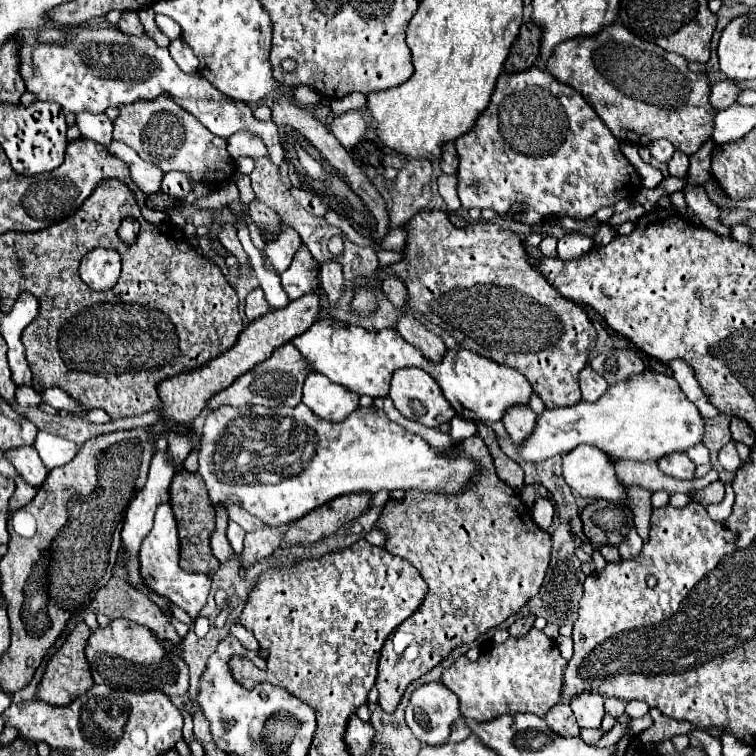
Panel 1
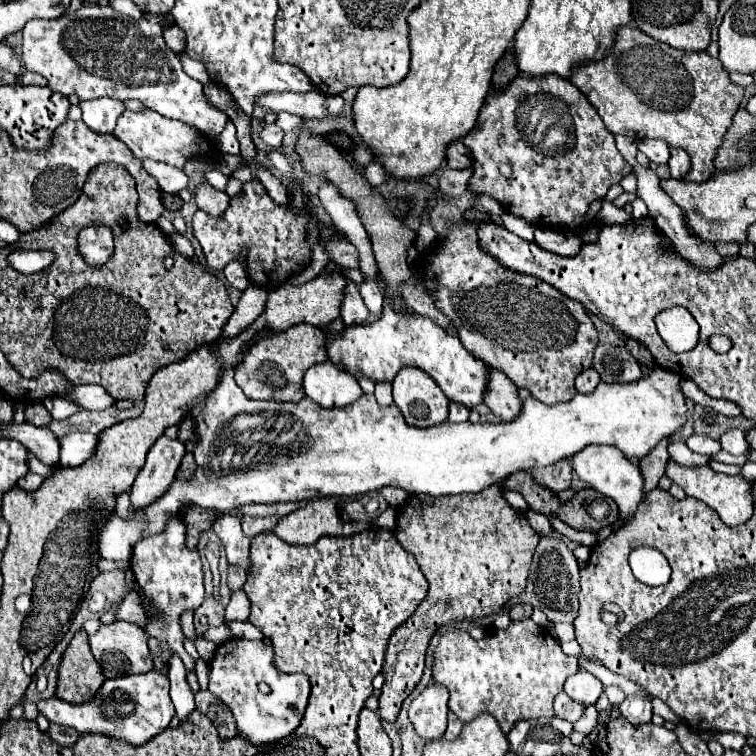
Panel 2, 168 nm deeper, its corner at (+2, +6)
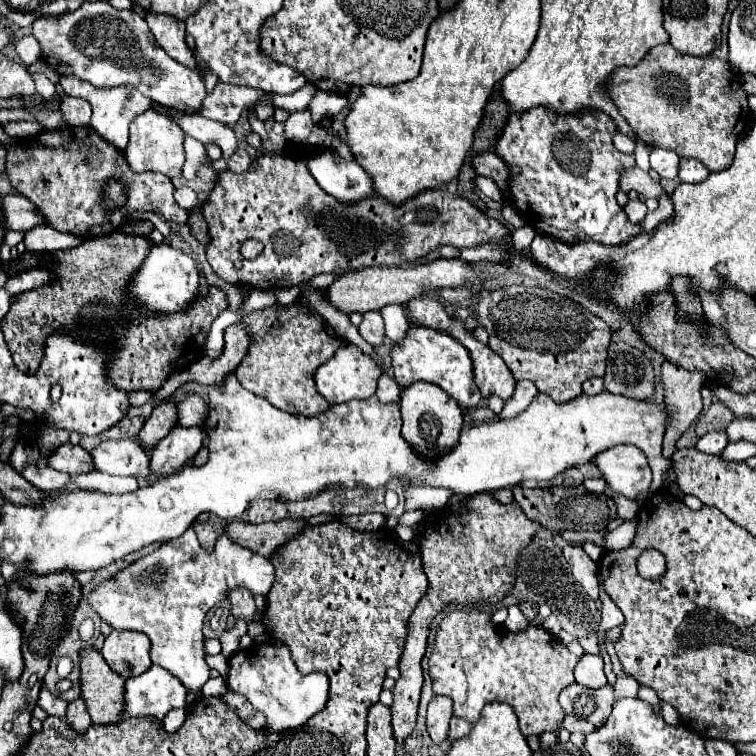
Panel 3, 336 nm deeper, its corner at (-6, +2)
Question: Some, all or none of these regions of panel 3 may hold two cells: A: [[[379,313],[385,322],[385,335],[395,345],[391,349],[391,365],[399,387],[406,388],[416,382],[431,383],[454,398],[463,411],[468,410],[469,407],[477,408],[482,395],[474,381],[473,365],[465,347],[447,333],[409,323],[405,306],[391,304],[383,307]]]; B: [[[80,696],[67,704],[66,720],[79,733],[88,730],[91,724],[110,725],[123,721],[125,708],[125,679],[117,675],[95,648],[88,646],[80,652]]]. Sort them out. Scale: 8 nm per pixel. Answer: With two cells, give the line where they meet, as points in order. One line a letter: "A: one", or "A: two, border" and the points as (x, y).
A: two, border (409, 323), (408, 333), (402, 340), (394, 344)
B: two, border (80, 695), (87, 709), (93, 722)

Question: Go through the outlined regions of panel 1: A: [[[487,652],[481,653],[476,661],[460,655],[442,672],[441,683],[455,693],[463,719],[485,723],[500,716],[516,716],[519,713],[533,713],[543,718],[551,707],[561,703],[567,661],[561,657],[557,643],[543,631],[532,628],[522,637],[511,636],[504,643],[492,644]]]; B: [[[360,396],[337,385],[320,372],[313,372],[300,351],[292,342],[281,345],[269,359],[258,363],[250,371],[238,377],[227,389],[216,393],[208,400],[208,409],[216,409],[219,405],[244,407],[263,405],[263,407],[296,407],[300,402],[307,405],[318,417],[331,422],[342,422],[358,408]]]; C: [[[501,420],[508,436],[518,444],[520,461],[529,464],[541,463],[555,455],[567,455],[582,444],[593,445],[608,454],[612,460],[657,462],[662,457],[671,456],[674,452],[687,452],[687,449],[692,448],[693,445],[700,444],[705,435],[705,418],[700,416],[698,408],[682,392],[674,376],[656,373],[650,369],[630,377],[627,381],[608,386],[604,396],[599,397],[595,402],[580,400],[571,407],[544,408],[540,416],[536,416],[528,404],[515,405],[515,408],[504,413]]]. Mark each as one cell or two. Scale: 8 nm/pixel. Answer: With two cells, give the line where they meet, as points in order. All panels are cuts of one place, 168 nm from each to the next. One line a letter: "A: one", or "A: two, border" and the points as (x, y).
A: one
B: two, border (313, 372), (310, 372), (302, 383), (301, 401)
C: two, border (537, 416), (531, 433), (518, 444)

